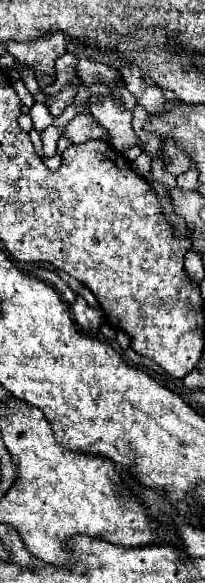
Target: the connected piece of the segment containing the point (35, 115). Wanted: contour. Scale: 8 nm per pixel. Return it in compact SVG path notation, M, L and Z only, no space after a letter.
M35 103L35 105L31 107L29 115L31 115L31 119L33 119L33 127L35 127L39 133L41 133L45 127L49 127L51 121L53 121L51 113L47 111L47 105L43 105L43 103Z

